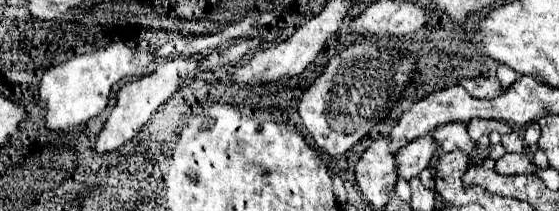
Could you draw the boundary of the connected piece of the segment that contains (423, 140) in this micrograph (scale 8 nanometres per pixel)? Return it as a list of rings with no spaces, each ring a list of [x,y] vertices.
[[[420,137],[416,141],[410,141],[396,153],[396,171],[400,179],[410,181],[412,177],[418,177],[420,171],[424,171],[430,163],[430,157],[436,151],[436,143],[432,137]]]

